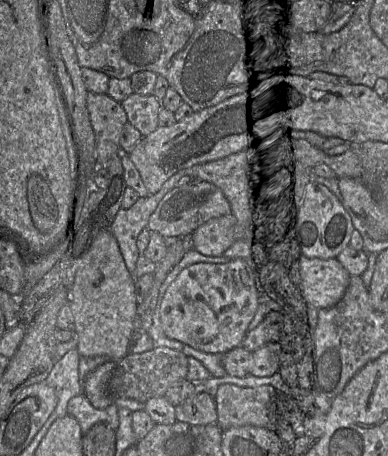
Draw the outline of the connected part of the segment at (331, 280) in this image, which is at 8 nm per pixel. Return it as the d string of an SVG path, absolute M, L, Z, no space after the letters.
M303 256L288 266L307 303L320 308L336 305L345 295L351 275L336 258Z

